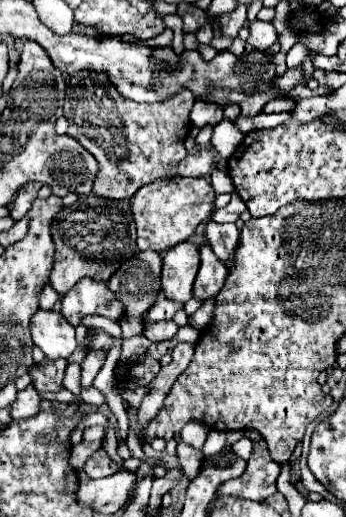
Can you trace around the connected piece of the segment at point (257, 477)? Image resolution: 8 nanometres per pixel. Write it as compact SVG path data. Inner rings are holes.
M260 441L252 449L246 471L236 479L220 483L216 495L244 497L250 501L266 501L270 495L278 491L276 489L278 475L280 475L280 465L270 459L266 443Z

